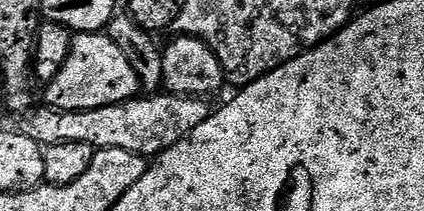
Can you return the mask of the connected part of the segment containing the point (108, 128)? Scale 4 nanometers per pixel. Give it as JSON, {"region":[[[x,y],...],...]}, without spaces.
{"region":[[[153,92],[148,96],[134,96],[126,102],[116,102],[107,104],[103,108],[91,108],[90,110],[80,110],[79,112],[67,112],[66,110],[56,110],[53,106],[44,104],[26,120],[23,125],[23,132],[31,136],[42,148],[54,146],[55,144],[91,144],[97,150],[107,148],[123,148],[127,152],[135,152],[142,156],[156,156],[169,150],[175,144],[179,144],[187,138],[203,120],[207,120],[211,113],[210,103],[203,98],[192,98],[191,96],[179,96],[168,92]]]}

